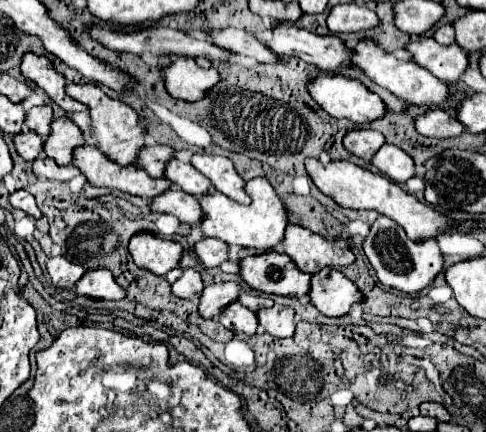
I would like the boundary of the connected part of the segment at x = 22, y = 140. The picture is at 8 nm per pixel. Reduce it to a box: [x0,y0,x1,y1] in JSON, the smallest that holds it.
[13,131,43,161]

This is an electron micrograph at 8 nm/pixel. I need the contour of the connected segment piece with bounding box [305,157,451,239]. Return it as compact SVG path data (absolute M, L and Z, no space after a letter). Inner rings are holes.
M307 157L305 167L307 167L309 177L317 185L317 189L321 193L325 193L327 197L331 197L339 207L357 209L357 211L375 209L375 211L387 215L389 219L393 219L395 223L399 223L407 231L409 239L437 237L437 233L441 233L451 223L449 217L437 213L433 207L429 207L427 203L421 203L417 197L405 193L395 181L387 179L385 175L371 173L351 161L329 161L327 165L323 165L319 159Z

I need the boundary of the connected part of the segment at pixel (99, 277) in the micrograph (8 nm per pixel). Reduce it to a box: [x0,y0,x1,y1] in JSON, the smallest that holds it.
[75,269,125,299]

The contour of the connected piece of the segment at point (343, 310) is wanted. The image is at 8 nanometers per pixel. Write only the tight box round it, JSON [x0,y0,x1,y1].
[311,267,363,317]

